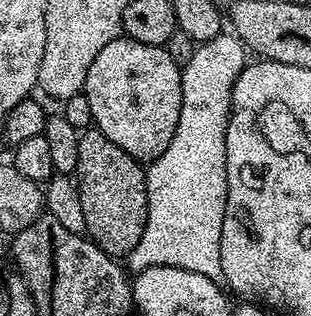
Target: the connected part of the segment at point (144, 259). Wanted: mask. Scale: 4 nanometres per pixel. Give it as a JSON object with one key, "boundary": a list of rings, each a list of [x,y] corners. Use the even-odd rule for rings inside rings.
{"boundary":[[[234,32],[218,33],[213,39],[198,42],[193,59],[181,67],[181,119],[169,147],[146,166],[147,222],[141,243],[129,254],[132,270],[148,269],[158,265],[177,267],[205,275],[210,281],[219,281],[221,271],[221,223],[227,210],[227,152],[225,135],[231,114],[231,92],[237,75],[248,64],[249,53]]]}

